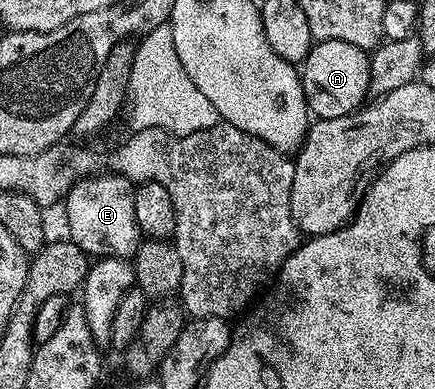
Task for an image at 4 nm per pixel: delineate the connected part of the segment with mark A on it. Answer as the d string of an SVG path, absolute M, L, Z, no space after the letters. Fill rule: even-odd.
M319 40L301 61L300 75L306 105L319 120L340 118L358 111L370 96L370 62L367 49L352 46L352 42Z

